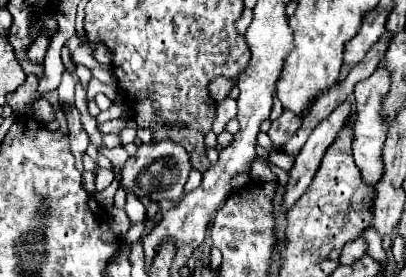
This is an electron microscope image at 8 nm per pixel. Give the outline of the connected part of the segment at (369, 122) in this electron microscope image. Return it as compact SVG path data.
M384 57L380 59L380 65L376 67L376 71L368 79L360 81L354 89L354 93L356 93L356 123L354 123L352 151L354 151L354 161L360 167L366 185L376 185L384 173L382 147L386 141L386 129L384 129L384 117L380 117L380 105L382 105L382 99L386 97L388 89L390 89L390 73L386 71Z

